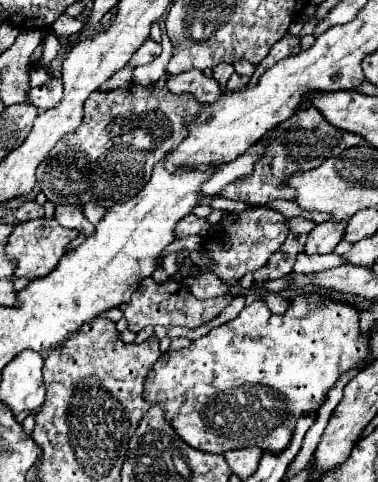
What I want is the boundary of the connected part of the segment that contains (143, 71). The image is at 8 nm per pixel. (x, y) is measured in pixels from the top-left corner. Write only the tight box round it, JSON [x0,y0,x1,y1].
[132,32,173,86]

